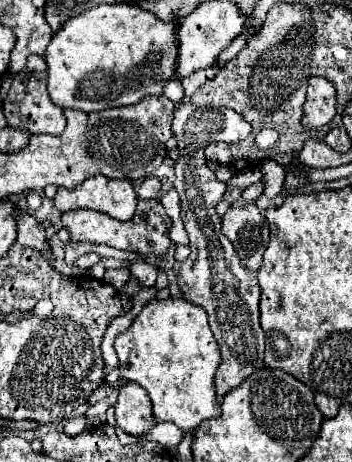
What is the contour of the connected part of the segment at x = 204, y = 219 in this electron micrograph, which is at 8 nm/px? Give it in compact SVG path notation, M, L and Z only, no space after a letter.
M219 65L205 67L203 71L195 71L189 77L183 77L181 83L185 87L183 101L175 107L173 113L173 135L177 139L177 151L179 159L175 161L175 189L181 199L181 219L185 223L185 229L189 233L189 257L181 263L173 265L173 273L177 275L177 283L181 289L181 295L195 303L197 307L203 307L209 315L211 331L221 347L223 363L217 369L215 375L215 387L217 397L227 395L227 391L233 391L239 387L243 379L247 379L251 373L263 367L263 349L265 349L265 333L259 325L259 297L261 287L257 281L257 273L247 271L247 267L241 263L241 259L235 255L235 247L231 247L231 241L221 233L221 219L215 213L217 203L221 201L227 183L217 181L215 173L209 173L203 149L207 143L221 141L236 143L243 141L251 127L239 113L229 108L201 108L191 103L191 95L199 85L213 79L215 73L219 73Z

